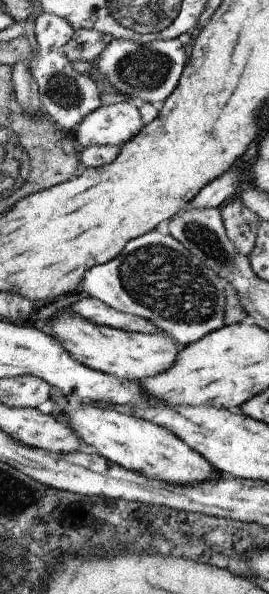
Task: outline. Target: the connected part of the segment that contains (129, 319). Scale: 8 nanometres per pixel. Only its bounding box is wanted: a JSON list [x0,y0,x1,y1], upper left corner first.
[56,296,166,335]

